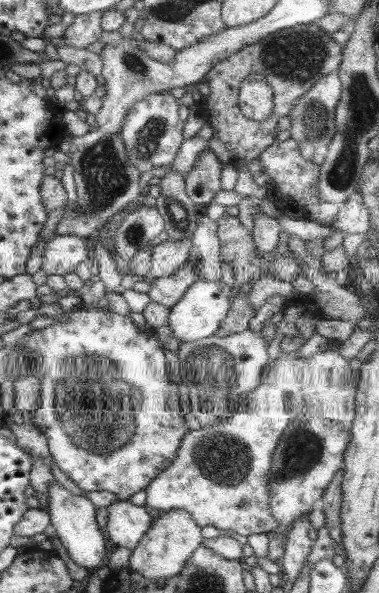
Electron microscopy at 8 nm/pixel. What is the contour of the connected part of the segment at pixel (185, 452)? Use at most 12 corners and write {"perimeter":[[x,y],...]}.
{"perimeter":[[340,342],[279,351],[226,422],[188,432],[146,506],[275,531],[288,423],[355,419]]}

